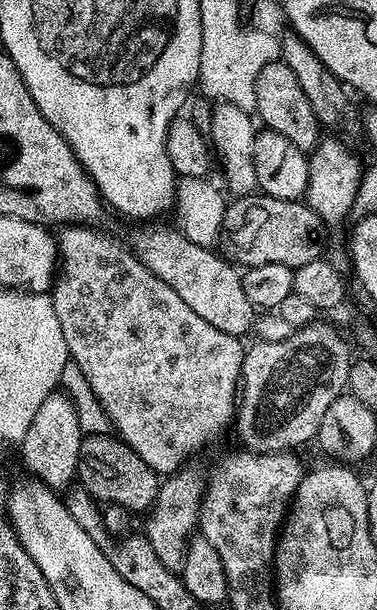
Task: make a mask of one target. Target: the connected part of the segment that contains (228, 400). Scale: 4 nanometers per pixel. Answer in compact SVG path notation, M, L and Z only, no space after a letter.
M64 225L59 228L56 235L56 249L58 252L58 274L50 288L54 313L58 313L58 325L62 325L62 337L66 337L66 345L70 359L77 363L82 369L82 374L90 383L90 389L94 391L95 397L101 403L101 408L105 410L115 434L150 465L156 474L161 477L171 476L173 471L180 470L189 462L188 459L199 447L204 447L215 435L220 435L224 431L224 426L233 422L238 402L238 388L240 386L240 370L244 360L245 344L240 344L241 340L230 333L222 333L222 329L214 329L210 321L202 321L166 281L162 281L142 261L137 259L135 254L127 246L124 247L116 239L111 239L106 232L100 231L96 225Z

